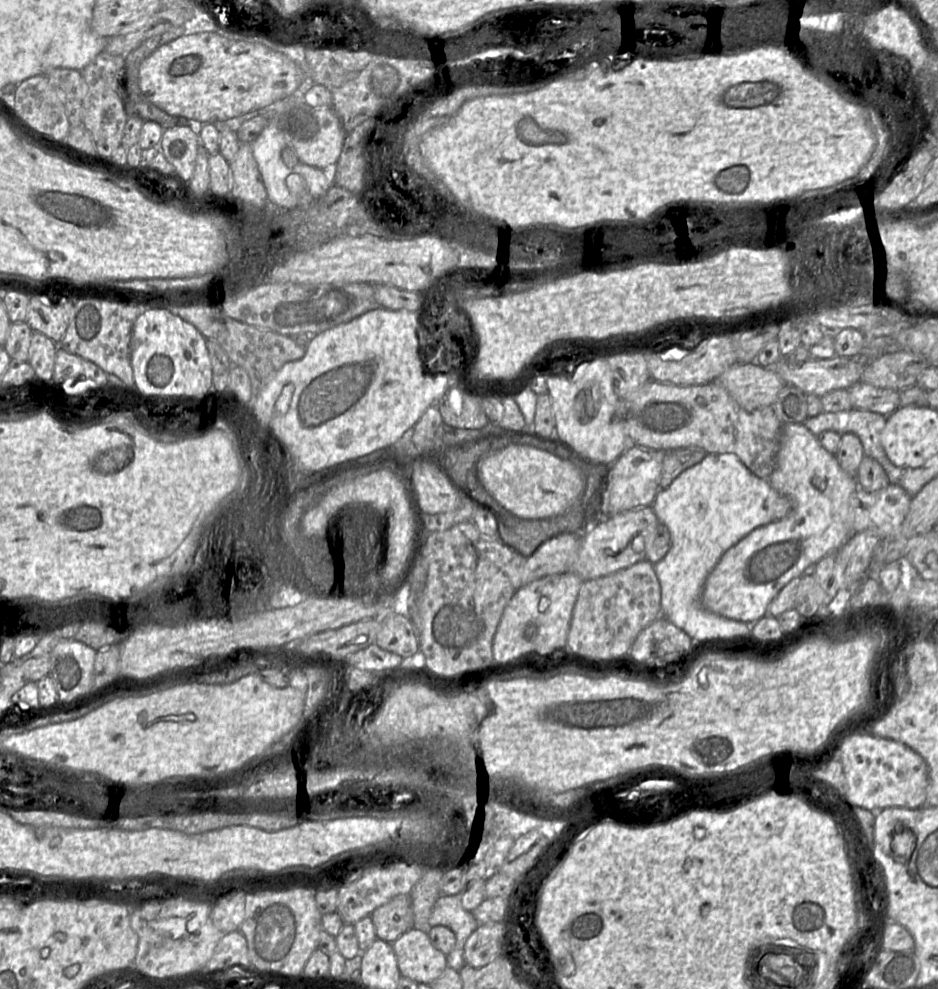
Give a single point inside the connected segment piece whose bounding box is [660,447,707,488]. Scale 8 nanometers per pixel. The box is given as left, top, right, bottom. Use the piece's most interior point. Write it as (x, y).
(675, 461)

